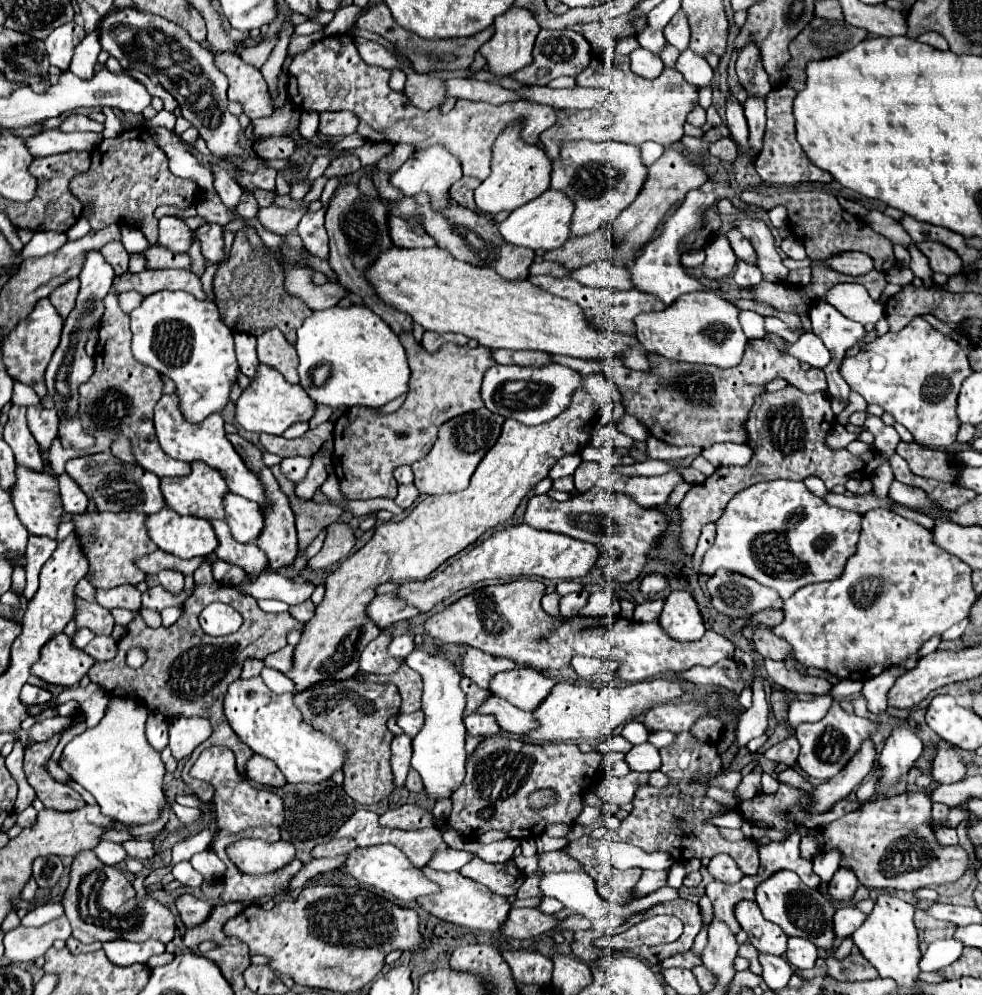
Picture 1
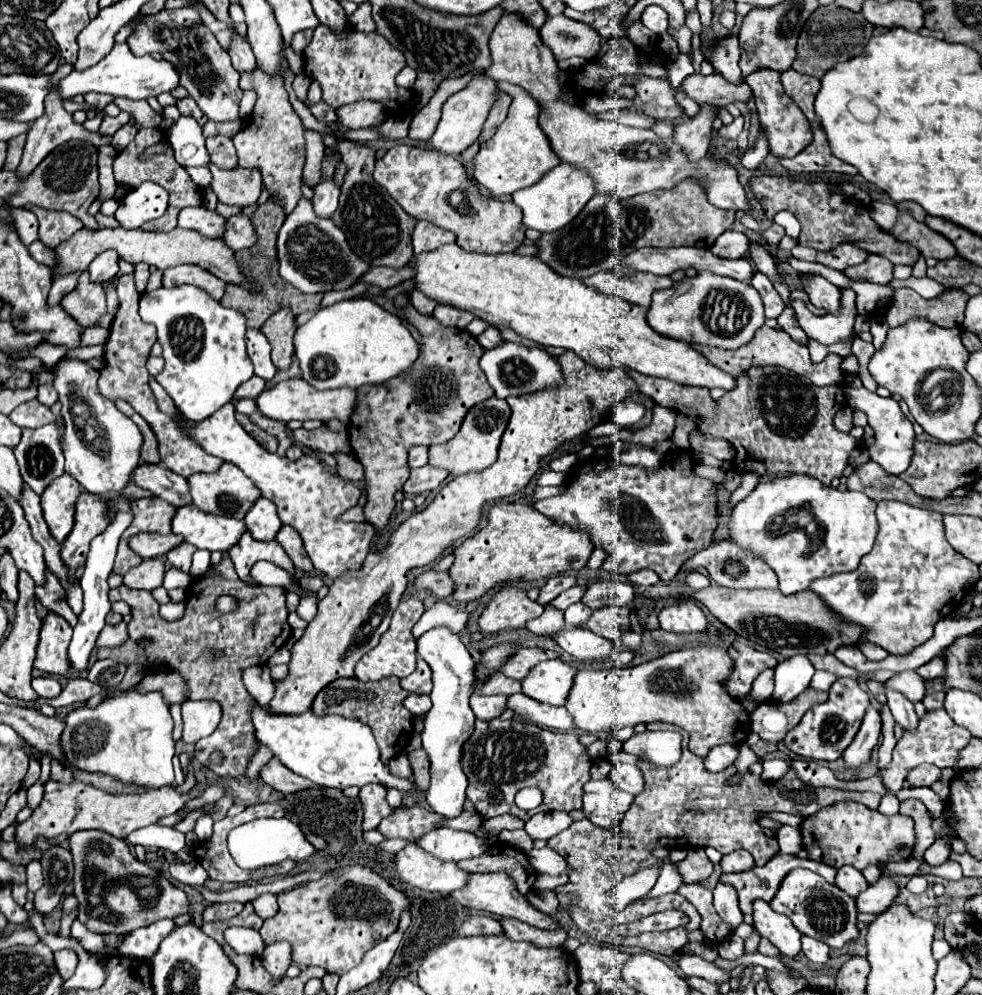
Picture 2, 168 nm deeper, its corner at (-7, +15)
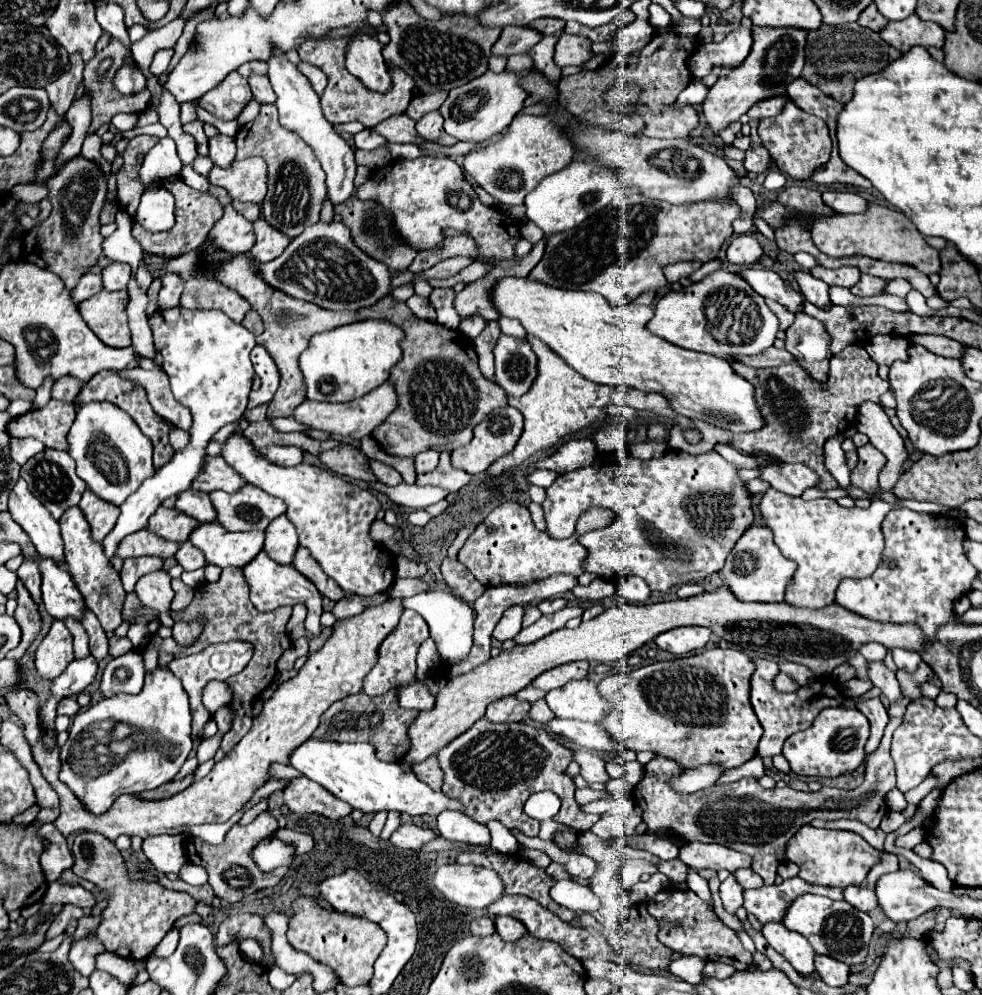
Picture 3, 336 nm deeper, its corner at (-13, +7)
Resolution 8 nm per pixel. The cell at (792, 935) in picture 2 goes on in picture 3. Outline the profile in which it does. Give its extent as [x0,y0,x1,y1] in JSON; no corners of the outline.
[763,922,815,976]

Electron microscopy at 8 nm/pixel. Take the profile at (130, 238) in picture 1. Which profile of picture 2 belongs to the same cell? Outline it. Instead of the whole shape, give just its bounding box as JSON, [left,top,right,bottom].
[114,181,167,229]

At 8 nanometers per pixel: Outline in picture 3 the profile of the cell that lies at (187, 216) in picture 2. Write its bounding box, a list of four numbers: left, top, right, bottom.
[209,206,255,254]

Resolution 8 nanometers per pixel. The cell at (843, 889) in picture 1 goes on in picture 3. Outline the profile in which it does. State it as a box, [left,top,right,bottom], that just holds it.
[843,886,879,914]

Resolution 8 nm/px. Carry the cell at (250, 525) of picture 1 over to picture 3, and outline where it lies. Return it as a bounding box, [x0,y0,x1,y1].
[265,516,299,564]

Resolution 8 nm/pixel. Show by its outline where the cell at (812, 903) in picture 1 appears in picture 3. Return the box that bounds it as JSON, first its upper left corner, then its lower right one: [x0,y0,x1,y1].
[783,894,875,966]

